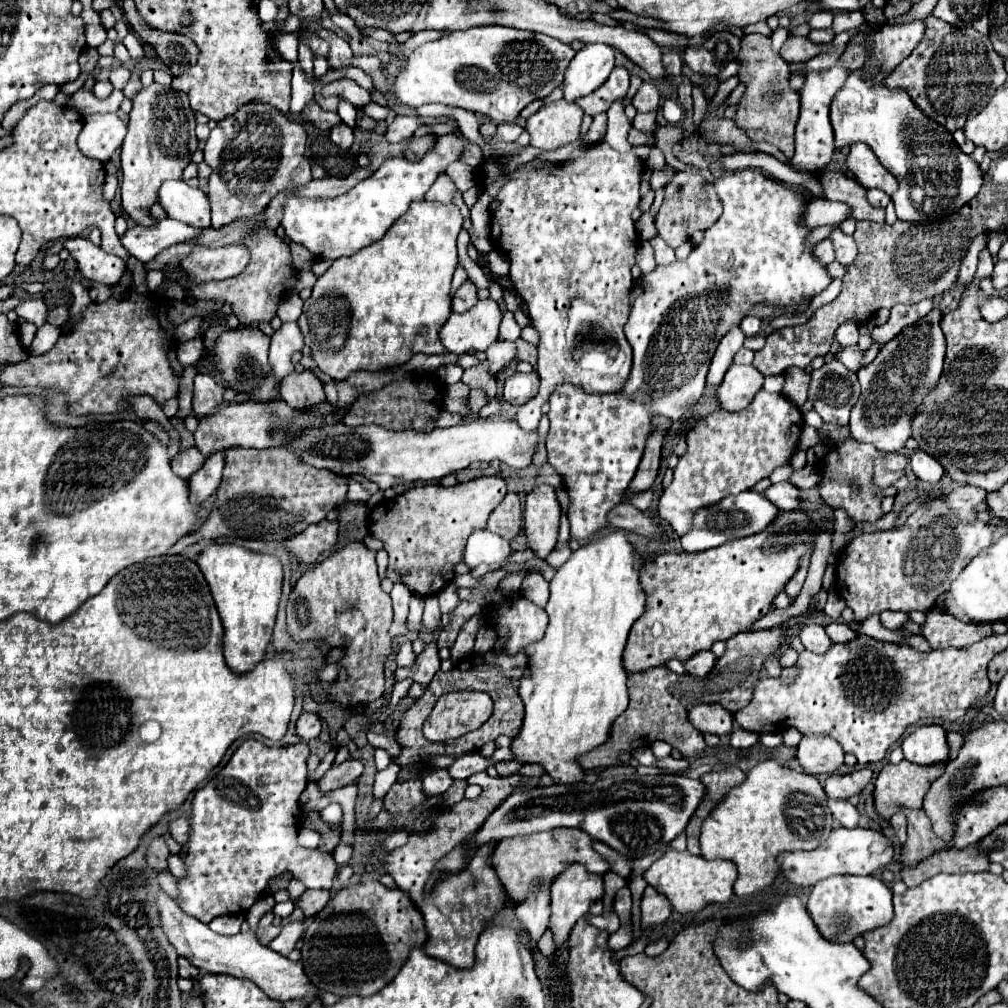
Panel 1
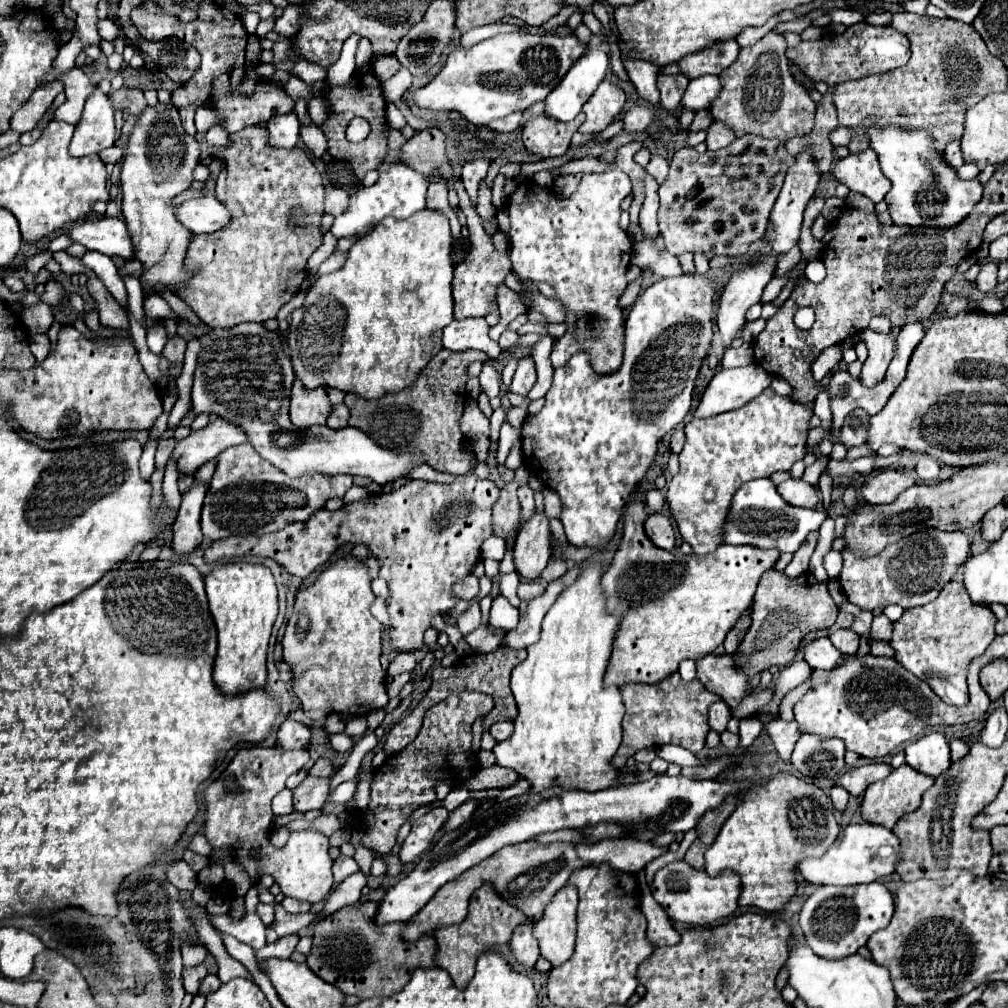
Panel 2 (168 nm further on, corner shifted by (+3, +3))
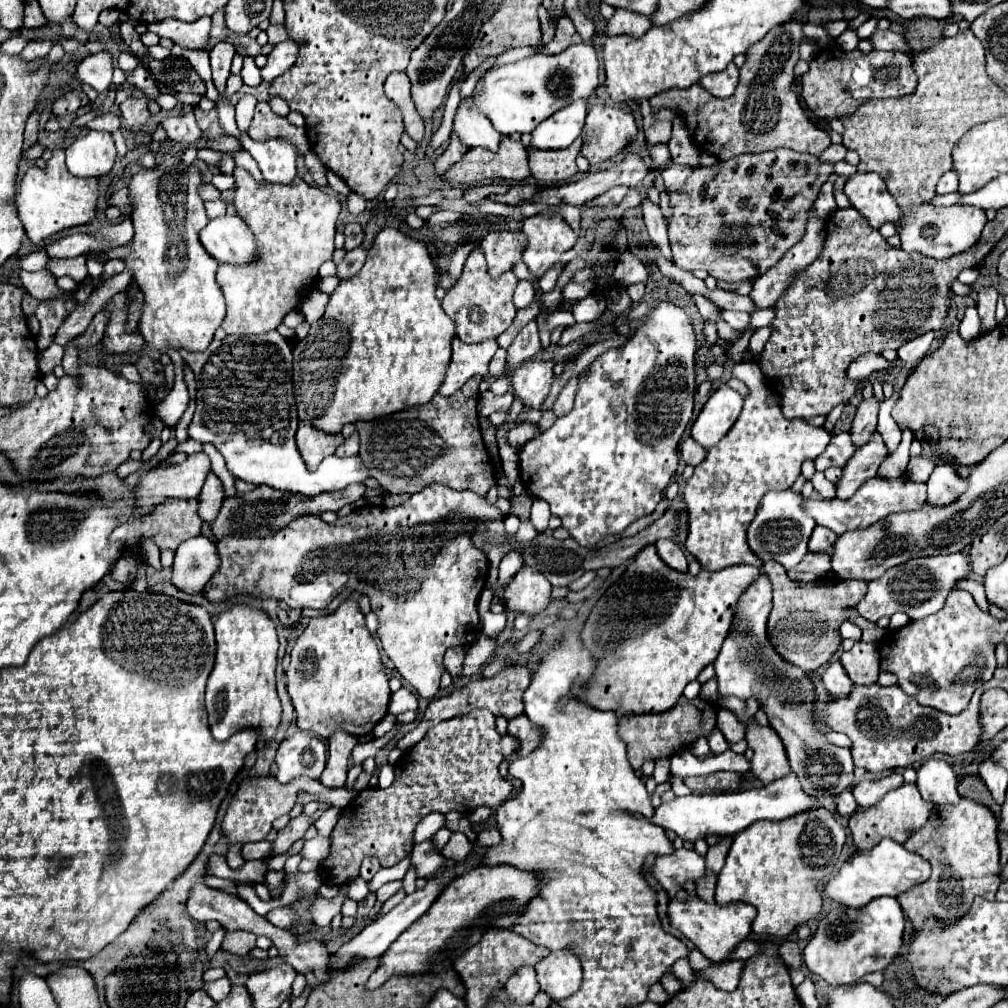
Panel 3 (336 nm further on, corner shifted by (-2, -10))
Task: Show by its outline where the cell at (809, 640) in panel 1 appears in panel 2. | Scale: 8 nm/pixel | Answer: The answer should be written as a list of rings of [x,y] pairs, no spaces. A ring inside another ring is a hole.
[[[826,636],[816,638],[804,646],[804,660],[810,664],[810,668],[822,668],[822,670],[834,668],[838,658],[840,658],[840,652]]]

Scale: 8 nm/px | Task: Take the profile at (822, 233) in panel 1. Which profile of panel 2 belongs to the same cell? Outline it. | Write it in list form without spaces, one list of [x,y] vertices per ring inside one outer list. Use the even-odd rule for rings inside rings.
[[[795,245],[789,252],[780,255],[777,263],[775,276],[785,276],[801,260],[802,252]]]

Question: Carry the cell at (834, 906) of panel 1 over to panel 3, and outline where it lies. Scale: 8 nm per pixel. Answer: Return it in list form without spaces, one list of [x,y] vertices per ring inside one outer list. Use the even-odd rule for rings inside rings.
[[[879,897],[863,909],[835,907],[819,923],[815,937],[803,951],[807,969],[829,985],[849,985],[867,973],[883,971],[899,955],[903,945],[905,917],[901,905],[893,897]]]

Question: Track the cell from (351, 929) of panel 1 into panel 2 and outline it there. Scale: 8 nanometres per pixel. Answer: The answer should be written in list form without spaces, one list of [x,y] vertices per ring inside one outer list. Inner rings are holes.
[[[374,900],[348,904],[314,924],[312,950],[306,964],[324,982],[336,986],[344,994],[354,994],[358,998],[390,996],[404,988],[416,968],[436,966],[436,940],[430,934],[422,934],[414,942],[404,940],[402,932],[410,922],[376,924],[374,916],[378,904],[380,902]]]

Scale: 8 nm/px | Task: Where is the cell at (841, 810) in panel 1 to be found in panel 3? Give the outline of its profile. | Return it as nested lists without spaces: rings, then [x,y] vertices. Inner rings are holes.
[[[845,789],[841,795],[835,797],[835,809],[839,815],[853,815],[857,809],[857,801],[851,793],[851,789]]]

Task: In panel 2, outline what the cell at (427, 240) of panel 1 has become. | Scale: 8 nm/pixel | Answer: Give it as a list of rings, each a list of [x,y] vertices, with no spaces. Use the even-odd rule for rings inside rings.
[[[424,208],[422,212],[416,212],[414,216],[410,216],[408,220],[394,220],[392,216],[388,216],[386,220],[382,220],[382,224],[378,224],[378,228],[374,232],[370,232],[370,236],[360,238],[350,250],[348,250],[348,258],[344,262],[344,266],[332,274],[320,276],[314,286],[308,290],[306,300],[300,308],[296,308],[292,312],[292,322],[290,322],[290,330],[288,330],[288,346],[290,346],[290,356],[292,356],[292,366],[296,376],[302,380],[302,384],[312,390],[312,388],[338,388],[342,392],[354,392],[358,396],[364,396],[366,400],[374,400],[386,392],[398,392],[406,386],[410,386],[414,382],[414,376],[430,362],[430,358],[434,358],[440,350],[442,350],[442,328],[446,324],[450,324],[454,320],[452,316],[452,274],[454,274],[454,264],[452,264],[452,236],[450,236],[450,222],[448,216],[442,210],[430,210]]]

